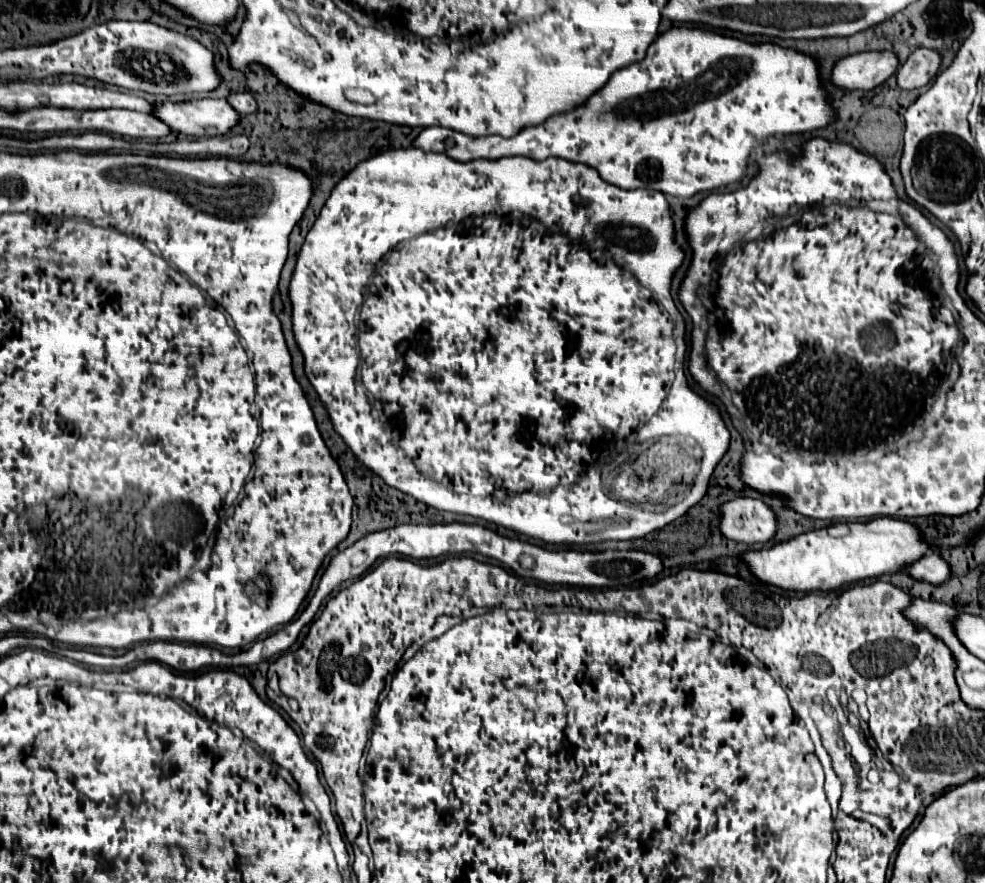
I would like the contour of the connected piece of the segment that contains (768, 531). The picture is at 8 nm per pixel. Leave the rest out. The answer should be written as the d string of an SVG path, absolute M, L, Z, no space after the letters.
M736 498L718 506L720 532L744 544L766 544L776 534L776 518L772 510L754 498Z

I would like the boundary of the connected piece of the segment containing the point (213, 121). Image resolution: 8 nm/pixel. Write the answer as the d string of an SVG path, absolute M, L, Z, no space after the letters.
M188 100L188 102L162 102L156 106L156 118L172 130L186 136L222 136L236 122L238 112L226 100Z

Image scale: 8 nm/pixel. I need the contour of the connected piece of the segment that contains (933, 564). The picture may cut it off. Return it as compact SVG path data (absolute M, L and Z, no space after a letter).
M930 552L918 562L912 562L912 566L906 566L906 574L914 580L942 584L950 576L950 566L942 560L938 552Z

